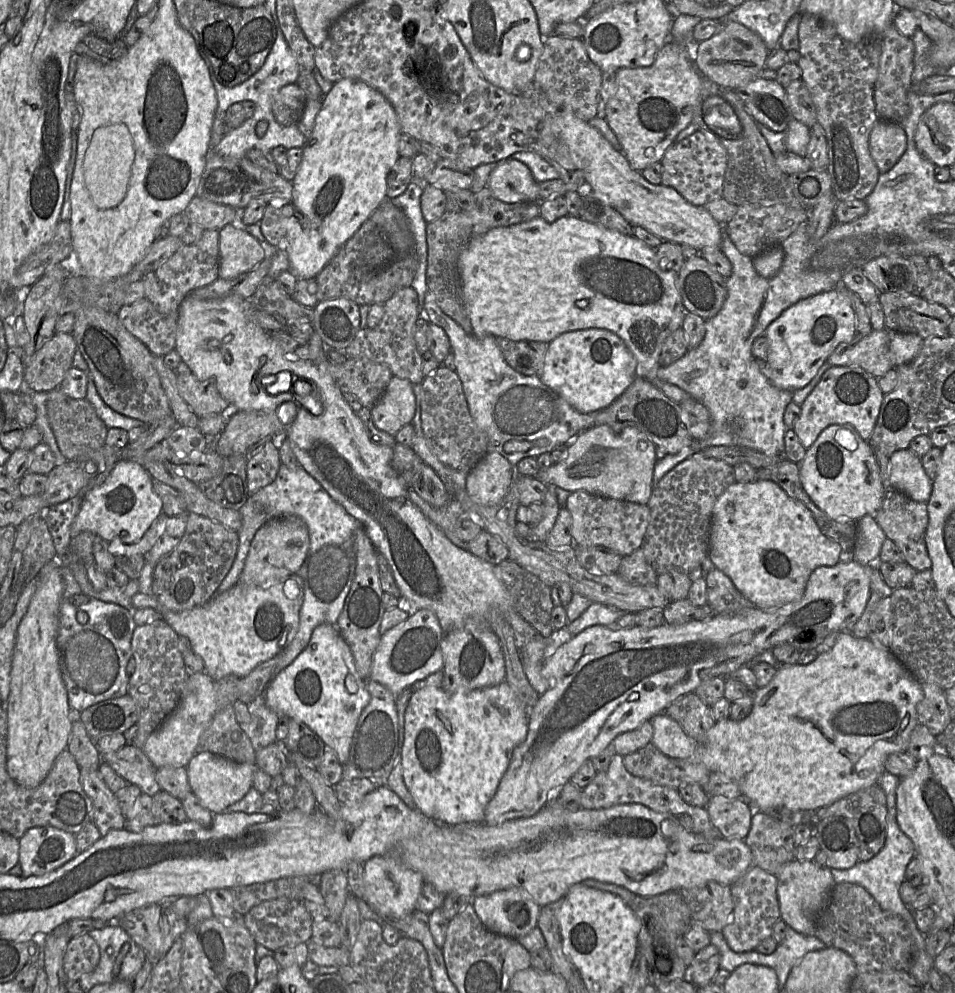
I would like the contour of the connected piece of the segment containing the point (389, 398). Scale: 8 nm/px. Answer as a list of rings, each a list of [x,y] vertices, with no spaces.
[[[393,376],[384,394],[370,411],[375,427],[395,437],[403,426],[412,423],[415,414],[413,384]]]

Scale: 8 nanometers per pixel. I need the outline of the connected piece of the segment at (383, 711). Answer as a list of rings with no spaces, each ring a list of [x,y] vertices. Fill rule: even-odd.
[[[367,679],[366,685],[371,697],[361,712],[354,731],[349,759],[343,764],[342,779],[344,780],[387,779],[401,755],[395,697],[389,689],[376,681]]]

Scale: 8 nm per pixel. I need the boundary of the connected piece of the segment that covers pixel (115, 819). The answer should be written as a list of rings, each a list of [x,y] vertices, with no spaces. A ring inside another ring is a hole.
[[[80,769],[80,782],[92,800],[92,822],[101,836],[106,836],[110,830],[123,829],[126,818],[115,793],[106,785],[99,771]]]

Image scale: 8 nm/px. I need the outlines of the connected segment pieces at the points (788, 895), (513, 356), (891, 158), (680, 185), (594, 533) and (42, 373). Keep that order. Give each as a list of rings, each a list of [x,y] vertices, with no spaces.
[[[794,859],[783,865],[775,876],[778,880],[777,898],[781,919],[796,932],[815,936],[816,920],[836,884],[829,868],[814,861]]]
[[[495,337],[507,364],[524,376],[540,376],[548,343]]]
[[[878,119],[869,140],[869,151],[880,174],[894,167],[907,148],[907,136],[901,124]]]
[[[697,130],[682,141],[674,142],[665,152],[660,164],[661,184],[675,189],[690,204],[705,206],[722,198],[727,151],[713,134]]]
[[[576,491],[568,496],[565,508],[571,515],[573,545],[605,547],[622,557],[628,556],[641,548],[649,523],[649,508],[647,505]]]
[[[55,333],[41,349],[29,358],[23,358],[24,385],[26,389],[49,392],[59,388],[66,372],[73,367],[73,357],[77,344],[72,333]]]

